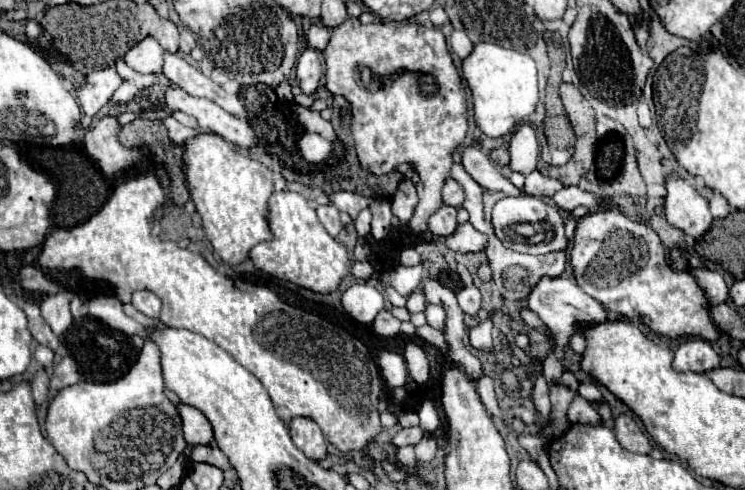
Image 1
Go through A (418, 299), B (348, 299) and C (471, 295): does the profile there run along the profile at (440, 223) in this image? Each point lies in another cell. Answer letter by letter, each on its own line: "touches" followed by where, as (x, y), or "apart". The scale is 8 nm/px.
A: apart
B: apart
C: apart

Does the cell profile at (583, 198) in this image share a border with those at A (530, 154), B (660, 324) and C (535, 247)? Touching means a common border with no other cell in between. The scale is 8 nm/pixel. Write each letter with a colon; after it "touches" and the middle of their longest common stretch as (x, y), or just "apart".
A: apart
B: touches (597, 208)
C: touches (557, 205)

